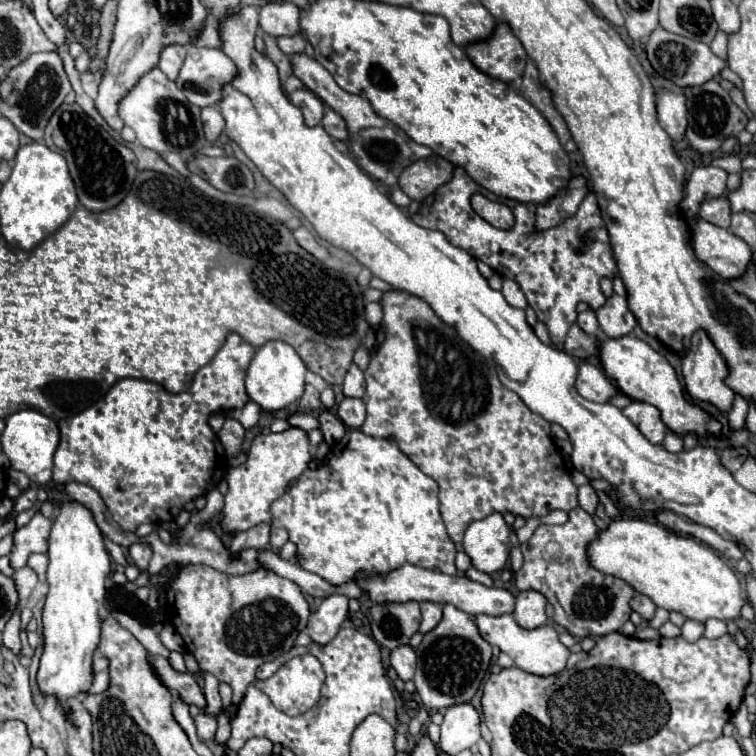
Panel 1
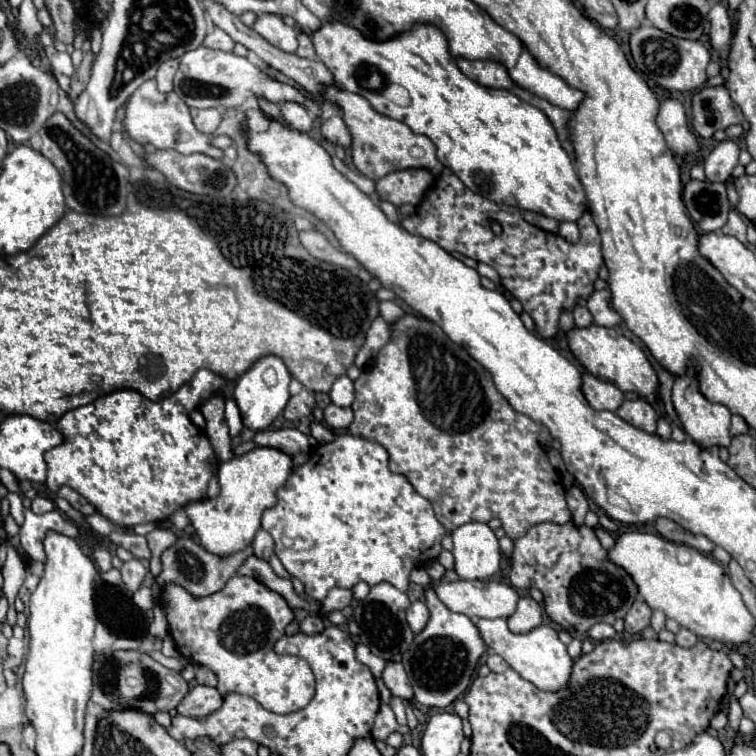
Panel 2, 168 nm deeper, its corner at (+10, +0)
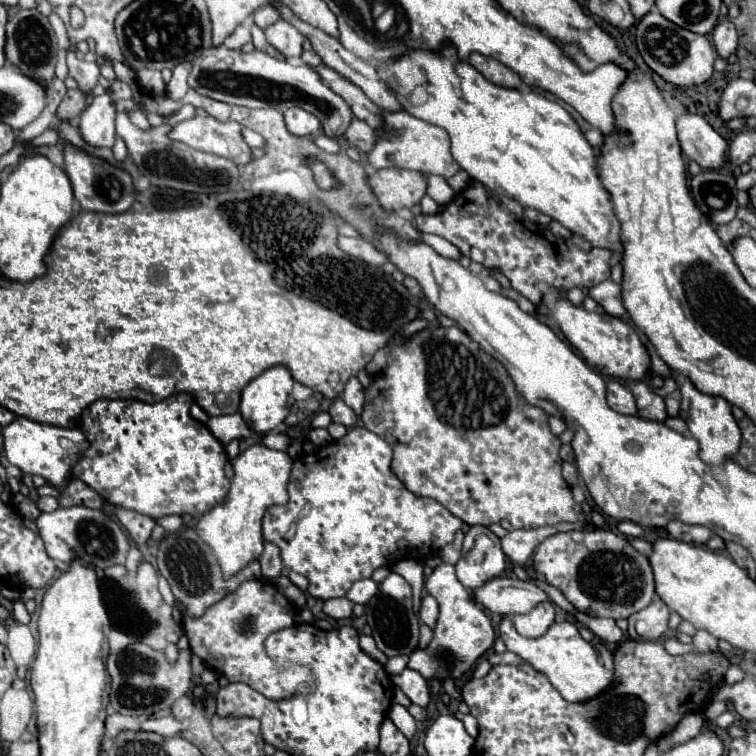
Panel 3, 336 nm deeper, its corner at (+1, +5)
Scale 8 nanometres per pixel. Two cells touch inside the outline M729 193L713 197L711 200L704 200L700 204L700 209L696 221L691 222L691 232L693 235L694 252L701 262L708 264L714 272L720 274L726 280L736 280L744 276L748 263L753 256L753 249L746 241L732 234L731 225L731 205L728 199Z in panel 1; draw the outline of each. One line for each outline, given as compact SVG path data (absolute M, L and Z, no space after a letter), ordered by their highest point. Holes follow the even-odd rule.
M729 193L713 197L711 200L704 200L700 204L697 218L715 224L715 226L730 229L731 225L731 205L728 199Z
M699 218L691 222L691 232L694 252L701 262L729 281L744 276L753 256L746 241Z

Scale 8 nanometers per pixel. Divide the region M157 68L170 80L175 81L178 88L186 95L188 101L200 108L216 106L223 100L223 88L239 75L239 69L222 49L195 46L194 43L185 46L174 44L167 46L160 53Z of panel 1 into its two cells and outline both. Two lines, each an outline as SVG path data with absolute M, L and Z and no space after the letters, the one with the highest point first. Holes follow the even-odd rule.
M191 43L187 45L187 56L175 83L189 102L200 108L206 108L216 106L223 100L224 86L230 84L238 75L239 69L236 64L222 49L200 47Z
M174 44L167 46L164 51L160 53L160 60L157 68L170 80L178 79L180 69L185 62L187 56L187 47Z

